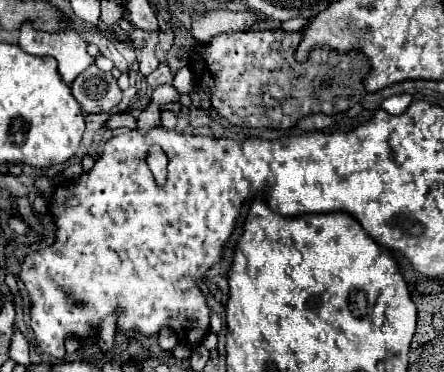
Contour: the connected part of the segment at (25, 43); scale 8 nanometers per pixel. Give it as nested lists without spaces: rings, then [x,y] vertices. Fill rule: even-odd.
[[[24,23],[18,45],[30,55],[54,57],[58,61],[60,77],[66,85],[72,85],[72,81],[94,63],[86,51],[86,41],[74,29],[64,29],[62,33],[44,33]]]

